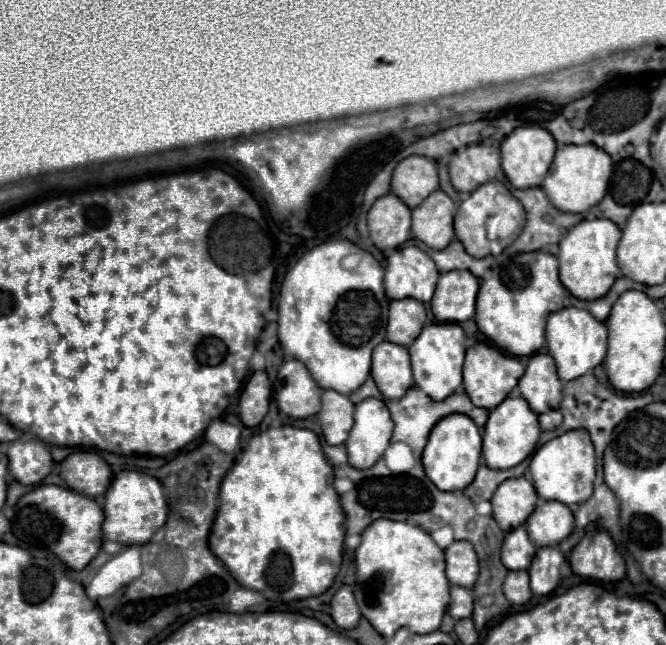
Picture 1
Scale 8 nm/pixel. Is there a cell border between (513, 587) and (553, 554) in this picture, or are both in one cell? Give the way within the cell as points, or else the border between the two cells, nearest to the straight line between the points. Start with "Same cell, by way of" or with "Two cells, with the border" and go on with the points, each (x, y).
Two cells, with the border (528, 570), (528, 576), (530, 576), (530, 588), (534, 595)

